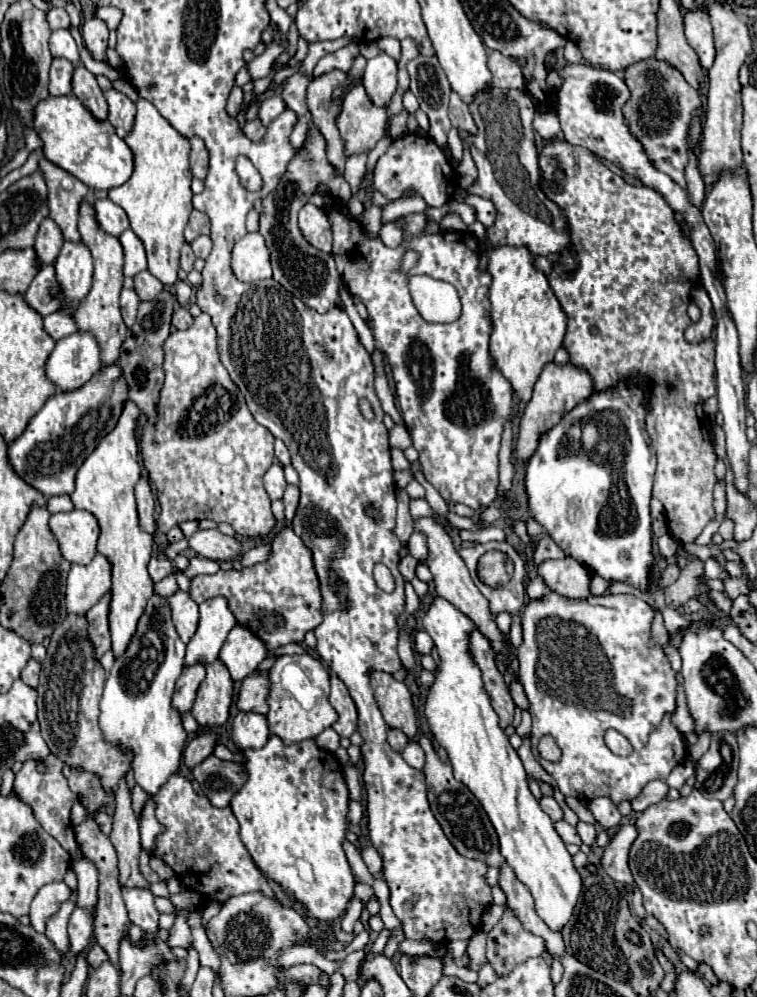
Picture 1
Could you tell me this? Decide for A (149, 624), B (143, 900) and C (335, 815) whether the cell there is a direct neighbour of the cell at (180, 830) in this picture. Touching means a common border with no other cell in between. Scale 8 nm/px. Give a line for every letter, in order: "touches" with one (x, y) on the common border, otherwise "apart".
A: touches (166, 780)
B: apart
C: touches (243, 842)

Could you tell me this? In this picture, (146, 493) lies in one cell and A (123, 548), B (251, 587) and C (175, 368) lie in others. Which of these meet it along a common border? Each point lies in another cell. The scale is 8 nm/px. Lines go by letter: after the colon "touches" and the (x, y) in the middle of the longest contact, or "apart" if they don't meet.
A: touches (136, 509)
B: apart
C: touches (155, 496)

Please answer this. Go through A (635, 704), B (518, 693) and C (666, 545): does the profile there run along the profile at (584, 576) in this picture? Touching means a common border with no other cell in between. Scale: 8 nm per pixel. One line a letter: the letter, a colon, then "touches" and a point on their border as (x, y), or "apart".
A: touches (569, 596)
B: apart
C: apart

